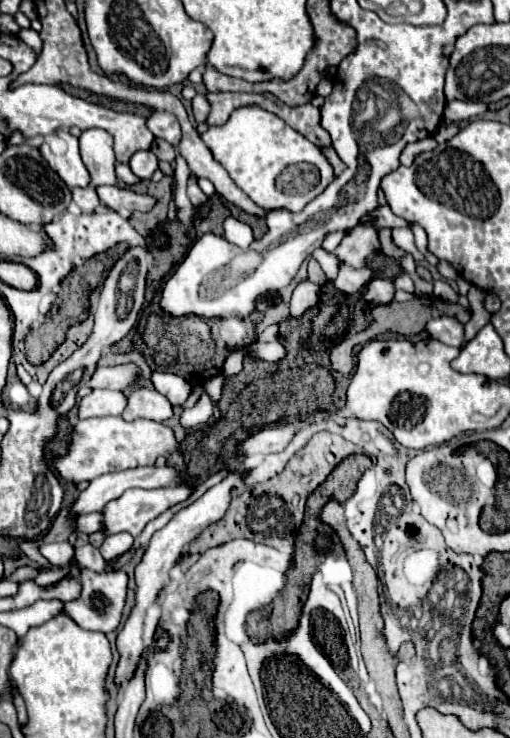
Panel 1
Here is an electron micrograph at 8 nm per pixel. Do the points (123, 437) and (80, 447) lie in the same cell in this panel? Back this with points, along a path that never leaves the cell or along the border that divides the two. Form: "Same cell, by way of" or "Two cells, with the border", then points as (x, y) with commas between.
Same cell, by way of (101, 446)

